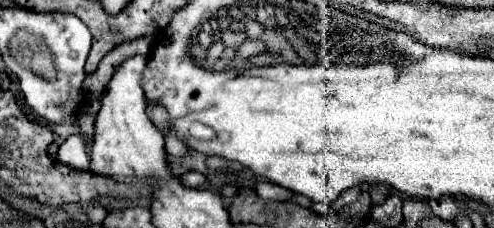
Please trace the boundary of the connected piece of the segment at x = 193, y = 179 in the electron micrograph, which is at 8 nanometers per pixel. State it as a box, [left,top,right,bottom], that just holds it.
[179,171,206,188]

